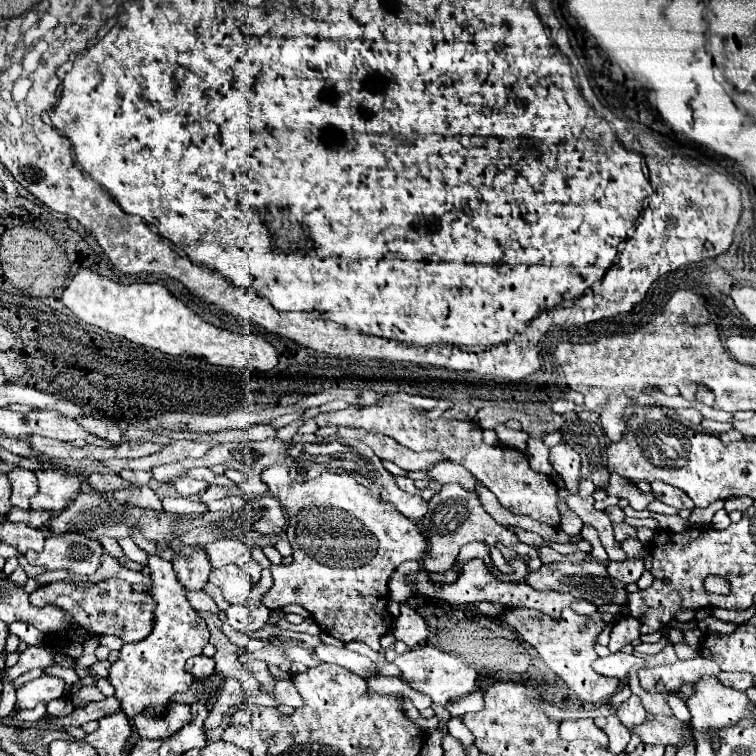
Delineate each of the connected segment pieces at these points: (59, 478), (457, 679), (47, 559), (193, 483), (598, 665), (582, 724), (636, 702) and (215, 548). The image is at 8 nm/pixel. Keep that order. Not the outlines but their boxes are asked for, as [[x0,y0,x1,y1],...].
[[32,468,82,512],[396,646,478,702],[26,534,102,574],[180,478,208,498],[592,652,642,680],[560,720,608,746],[618,696,646,730],[204,538,250,568]]

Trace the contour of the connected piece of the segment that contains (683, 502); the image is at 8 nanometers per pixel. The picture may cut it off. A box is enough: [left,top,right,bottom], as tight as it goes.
[652,482,694,510]

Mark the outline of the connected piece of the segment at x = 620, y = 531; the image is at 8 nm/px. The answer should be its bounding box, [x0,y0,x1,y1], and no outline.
[612,522,636,542]

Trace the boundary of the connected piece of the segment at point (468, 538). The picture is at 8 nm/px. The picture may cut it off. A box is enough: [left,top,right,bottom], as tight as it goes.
[420,484,542,572]

